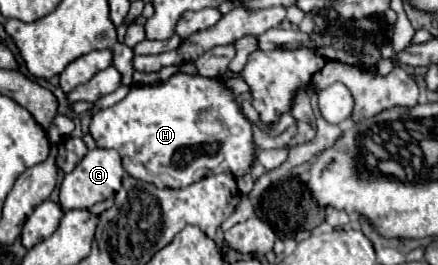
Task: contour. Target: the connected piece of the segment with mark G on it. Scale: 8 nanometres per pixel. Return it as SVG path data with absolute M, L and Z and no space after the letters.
M93 149L89 151L83 161L71 171L65 175L63 183L61 183L61 207L63 211L69 211L69 209L89 209L93 207L95 203L115 195L119 189L121 189L121 181L125 177L125 169L121 165L121 155L115 151L115 149Z

